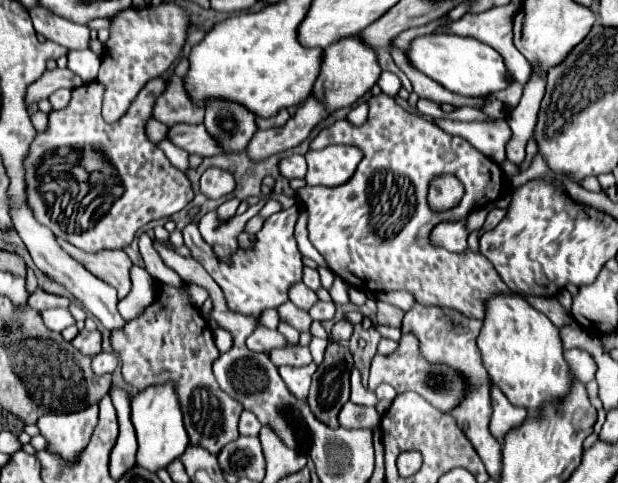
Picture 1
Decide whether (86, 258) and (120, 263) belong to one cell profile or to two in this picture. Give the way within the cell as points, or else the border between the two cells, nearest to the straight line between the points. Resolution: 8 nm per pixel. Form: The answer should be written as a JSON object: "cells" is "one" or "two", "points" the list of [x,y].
{"cells":"one","points":[[119,262]]}

